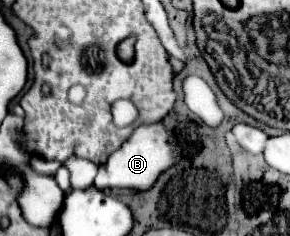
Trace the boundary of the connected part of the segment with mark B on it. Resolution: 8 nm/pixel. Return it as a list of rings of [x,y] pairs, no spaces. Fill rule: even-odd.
[[[161,122],[135,128],[135,132],[127,138],[127,142],[123,142],[123,146],[115,150],[103,166],[99,166],[99,174],[97,174],[99,190],[105,190],[105,188],[147,190],[157,180],[157,176],[163,170],[167,170],[171,162],[177,160],[177,154],[171,148],[171,140],[173,140],[171,132],[165,130]]]

